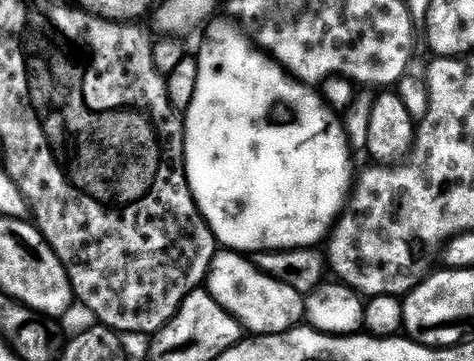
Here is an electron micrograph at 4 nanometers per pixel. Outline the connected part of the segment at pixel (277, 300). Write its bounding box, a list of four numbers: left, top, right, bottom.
[205,249,306,335]

